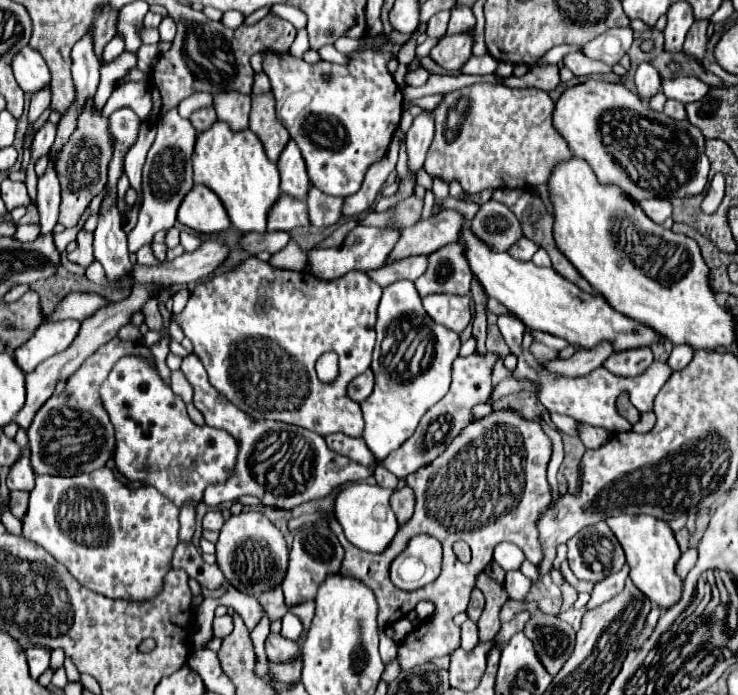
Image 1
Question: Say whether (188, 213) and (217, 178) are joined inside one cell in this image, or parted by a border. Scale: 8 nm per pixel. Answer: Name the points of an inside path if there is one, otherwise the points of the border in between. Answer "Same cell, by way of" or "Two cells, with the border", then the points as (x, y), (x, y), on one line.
Two cells, with the border (194, 185), (209, 187), (211, 191), (217, 194), (217, 197), (221, 199), (221, 203), (223, 203), (229, 214), (232, 228)

